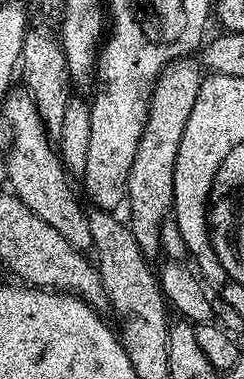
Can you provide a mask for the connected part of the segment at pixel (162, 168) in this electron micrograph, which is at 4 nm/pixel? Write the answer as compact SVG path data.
M194 58L172 59L164 67L155 82L155 93L151 96L147 127L137 145L137 157L133 157L133 169L129 169L127 199L131 203L129 226L141 253L149 261L159 255L159 234L163 231L163 218L170 216L175 201L175 166L177 153L181 149L181 137L185 137L185 125L189 125L189 113L197 105L197 93L204 76Z

